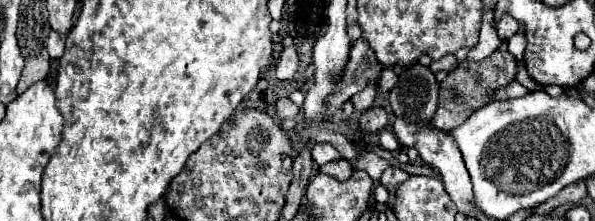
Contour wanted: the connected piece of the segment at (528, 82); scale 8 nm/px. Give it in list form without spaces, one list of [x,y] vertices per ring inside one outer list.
[[[518,63],[516,81],[518,81],[518,83],[522,83],[522,85],[524,85],[528,91],[534,91],[534,89],[538,89],[538,87],[540,87],[536,81],[532,81],[532,79],[528,77],[528,73],[526,73],[526,69],[524,69],[524,63]]]

